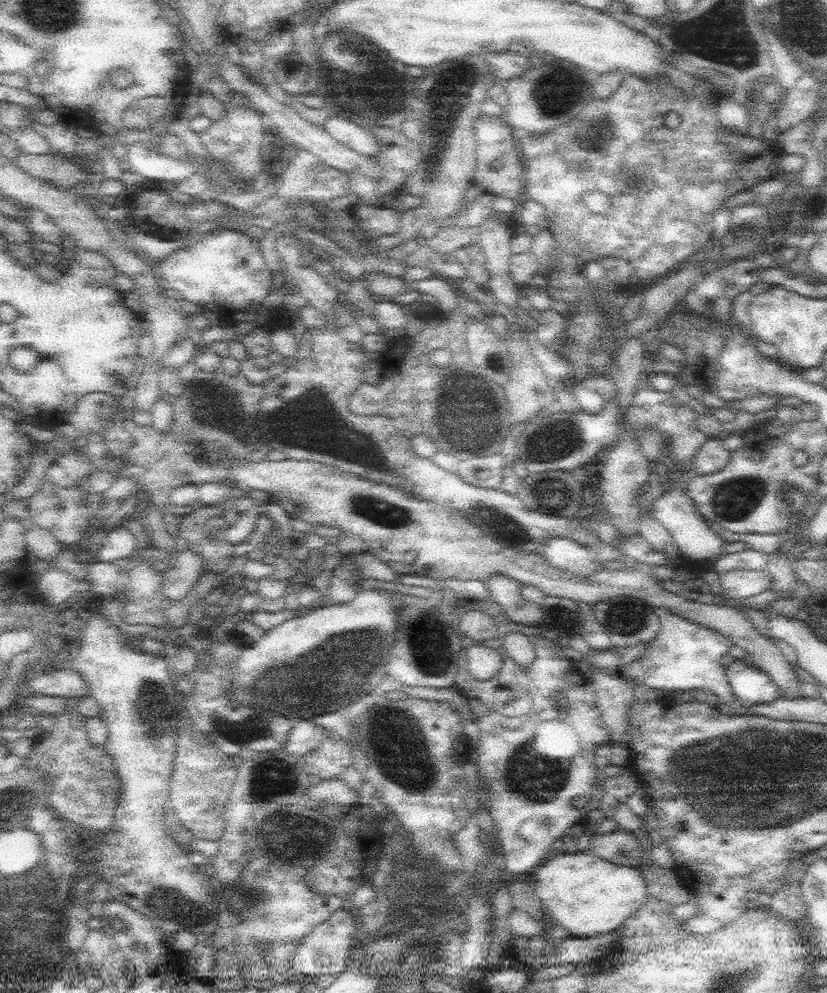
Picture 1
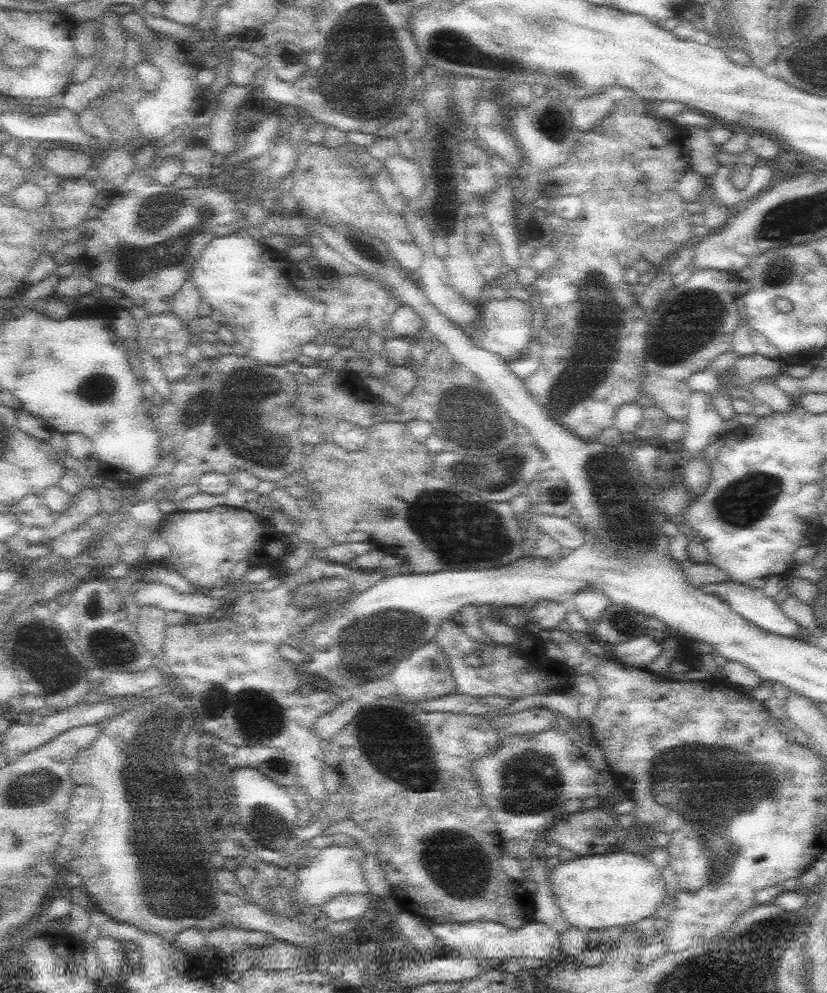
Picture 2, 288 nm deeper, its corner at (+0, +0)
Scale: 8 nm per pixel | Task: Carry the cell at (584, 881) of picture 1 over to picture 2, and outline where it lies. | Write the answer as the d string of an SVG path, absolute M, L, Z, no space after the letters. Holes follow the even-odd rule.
M625 850L555 862L551 864L549 874L551 894L561 916L569 926L585 932L637 924L643 918L655 916L655 910L663 904L665 898L659 868L651 860Z

